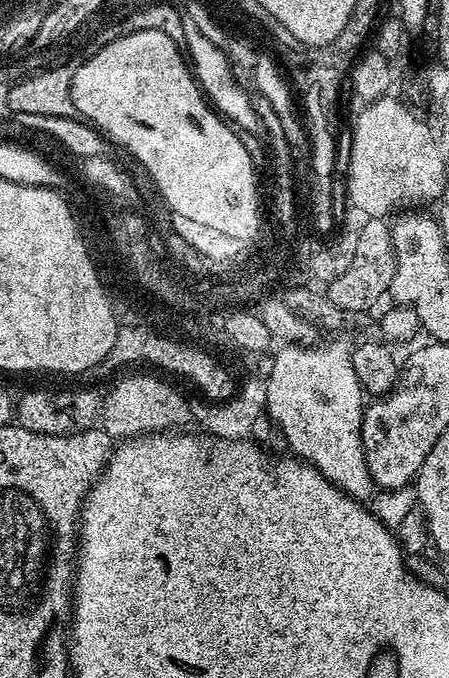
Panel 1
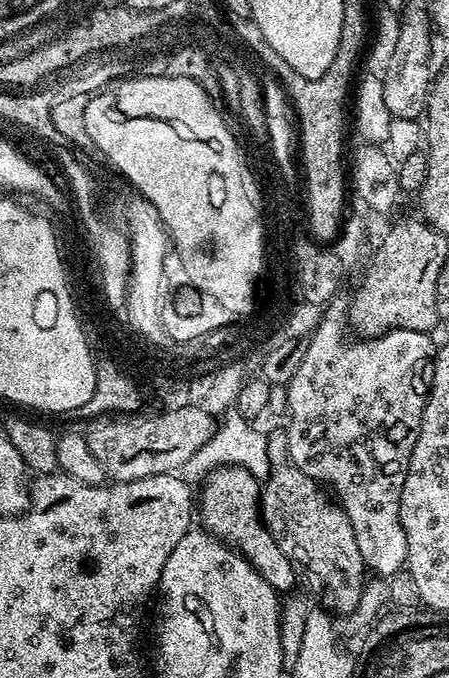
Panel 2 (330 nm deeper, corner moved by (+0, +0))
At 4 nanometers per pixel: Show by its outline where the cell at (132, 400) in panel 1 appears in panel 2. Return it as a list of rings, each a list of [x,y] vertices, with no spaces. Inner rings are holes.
[[[225,464],[212,469],[203,481],[204,489],[198,492],[198,516],[204,519],[203,531],[208,532],[217,540],[236,549],[241,556],[270,582],[270,586],[276,589],[277,593],[288,594],[298,581],[298,571],[290,558],[282,554],[264,521],[261,520],[261,481],[257,480],[254,474],[250,474],[245,468],[239,468],[233,464]]]

